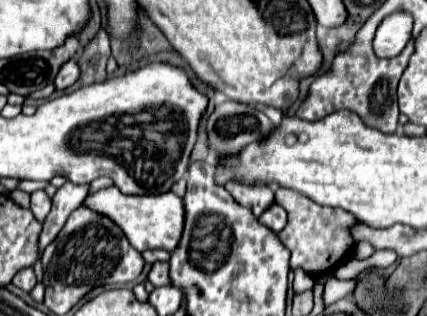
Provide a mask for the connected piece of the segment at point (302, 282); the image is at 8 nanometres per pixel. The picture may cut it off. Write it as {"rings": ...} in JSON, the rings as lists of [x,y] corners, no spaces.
{"rings":[[[301,268],[295,269],[294,280],[293,280],[293,289],[295,292],[303,292],[309,290],[315,284],[315,277],[311,277],[303,271]]]}

